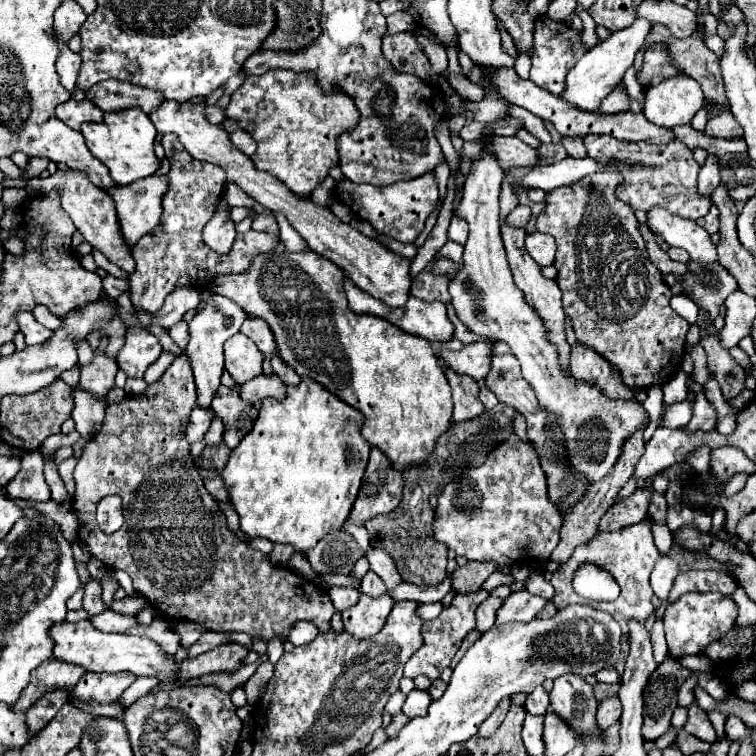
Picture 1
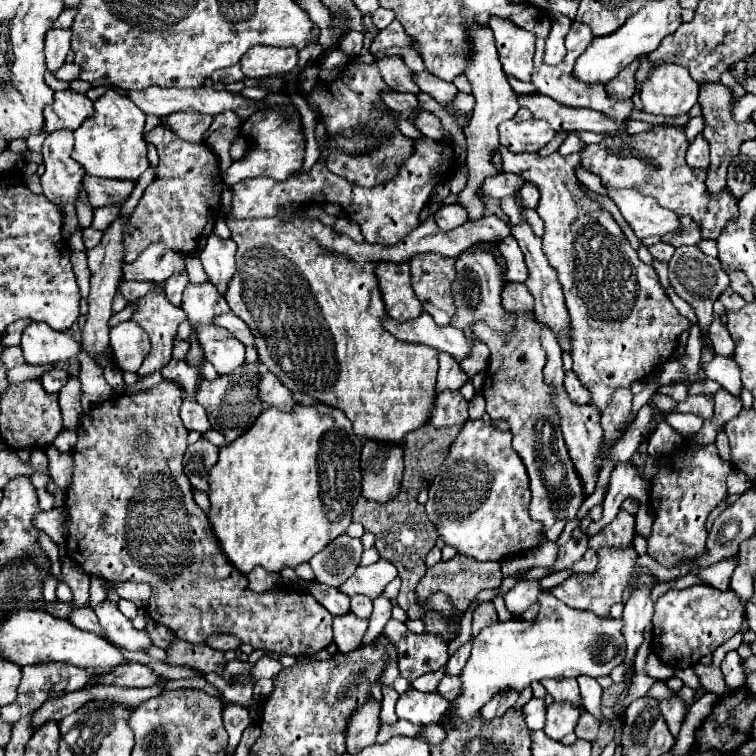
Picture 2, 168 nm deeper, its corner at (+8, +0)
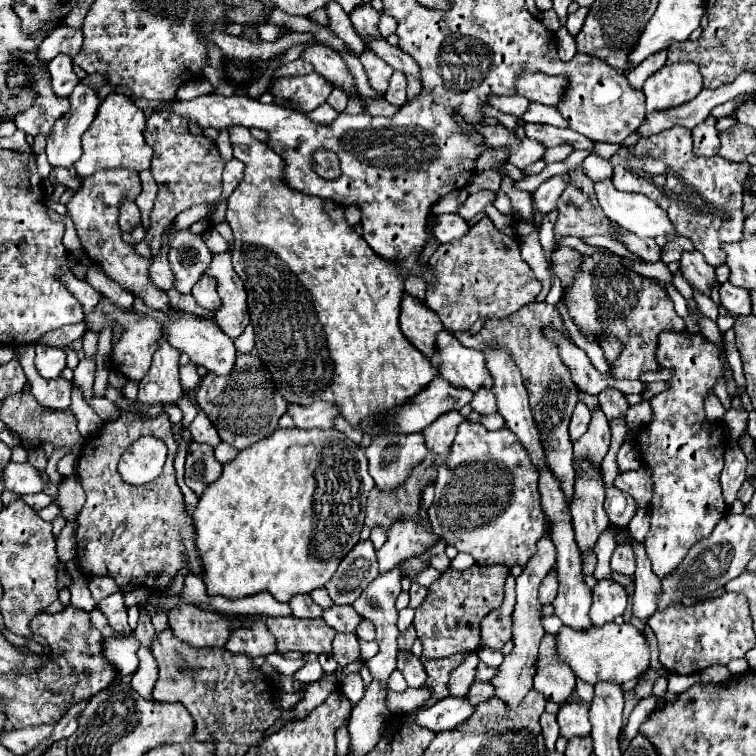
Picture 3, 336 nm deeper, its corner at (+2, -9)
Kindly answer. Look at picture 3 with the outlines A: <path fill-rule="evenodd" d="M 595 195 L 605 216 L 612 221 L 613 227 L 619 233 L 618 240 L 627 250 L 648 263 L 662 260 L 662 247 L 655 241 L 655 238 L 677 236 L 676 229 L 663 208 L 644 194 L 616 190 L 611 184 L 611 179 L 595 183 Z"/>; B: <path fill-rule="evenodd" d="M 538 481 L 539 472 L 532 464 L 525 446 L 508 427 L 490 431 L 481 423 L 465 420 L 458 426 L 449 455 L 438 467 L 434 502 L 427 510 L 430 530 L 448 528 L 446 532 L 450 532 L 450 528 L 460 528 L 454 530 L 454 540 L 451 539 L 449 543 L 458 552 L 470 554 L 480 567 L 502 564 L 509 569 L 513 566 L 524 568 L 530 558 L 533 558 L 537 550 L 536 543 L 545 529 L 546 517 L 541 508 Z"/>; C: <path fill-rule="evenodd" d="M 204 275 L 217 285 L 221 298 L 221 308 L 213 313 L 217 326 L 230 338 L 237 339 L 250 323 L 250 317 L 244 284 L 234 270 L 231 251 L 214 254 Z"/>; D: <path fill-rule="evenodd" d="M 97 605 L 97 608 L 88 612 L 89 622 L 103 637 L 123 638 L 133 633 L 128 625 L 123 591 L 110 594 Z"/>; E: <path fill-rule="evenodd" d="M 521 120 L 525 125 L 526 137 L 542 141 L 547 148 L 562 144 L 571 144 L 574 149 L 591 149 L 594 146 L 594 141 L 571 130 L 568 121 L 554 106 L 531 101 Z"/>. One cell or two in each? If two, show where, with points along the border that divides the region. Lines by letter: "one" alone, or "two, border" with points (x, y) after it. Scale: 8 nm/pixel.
A: two, border (613, 223), (617, 223), (638, 238), (654, 239)
B: one
C: one
D: two, border (97, 608), (106, 618), (108, 626), (117, 636)
E: two, border (524, 124), (526, 122), (534, 122), (547, 123), (557, 127), (569, 127)

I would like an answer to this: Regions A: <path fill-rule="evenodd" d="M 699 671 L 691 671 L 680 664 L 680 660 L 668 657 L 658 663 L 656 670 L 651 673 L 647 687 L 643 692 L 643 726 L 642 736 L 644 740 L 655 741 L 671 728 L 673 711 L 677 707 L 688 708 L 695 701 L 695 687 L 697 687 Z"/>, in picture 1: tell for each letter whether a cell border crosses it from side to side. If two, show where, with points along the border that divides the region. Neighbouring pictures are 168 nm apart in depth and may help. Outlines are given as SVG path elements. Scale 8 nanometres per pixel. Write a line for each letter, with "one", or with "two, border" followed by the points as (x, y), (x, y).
A: two, border (695, 675), (692, 674), (679, 687), (677, 691), (677, 706)

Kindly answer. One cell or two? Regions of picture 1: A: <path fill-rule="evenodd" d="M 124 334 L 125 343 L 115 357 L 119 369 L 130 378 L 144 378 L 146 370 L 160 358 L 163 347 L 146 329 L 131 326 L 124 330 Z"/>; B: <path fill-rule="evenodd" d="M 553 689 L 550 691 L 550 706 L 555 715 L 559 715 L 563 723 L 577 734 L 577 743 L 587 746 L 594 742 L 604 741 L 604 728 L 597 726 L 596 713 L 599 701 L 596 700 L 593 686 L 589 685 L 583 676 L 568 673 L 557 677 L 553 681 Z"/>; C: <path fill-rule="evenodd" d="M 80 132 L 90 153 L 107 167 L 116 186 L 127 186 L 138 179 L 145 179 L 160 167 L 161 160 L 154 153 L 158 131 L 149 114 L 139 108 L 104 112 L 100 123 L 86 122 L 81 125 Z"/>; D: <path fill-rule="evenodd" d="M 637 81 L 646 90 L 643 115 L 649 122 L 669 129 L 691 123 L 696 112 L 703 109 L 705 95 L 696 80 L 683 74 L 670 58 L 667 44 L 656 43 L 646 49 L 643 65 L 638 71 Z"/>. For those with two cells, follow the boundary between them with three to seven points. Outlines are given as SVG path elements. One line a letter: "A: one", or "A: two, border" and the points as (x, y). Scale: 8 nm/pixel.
A: one
B: one
C: one
D: two, border (682, 73), (665, 78), (659, 83), (649, 86), (646, 90)

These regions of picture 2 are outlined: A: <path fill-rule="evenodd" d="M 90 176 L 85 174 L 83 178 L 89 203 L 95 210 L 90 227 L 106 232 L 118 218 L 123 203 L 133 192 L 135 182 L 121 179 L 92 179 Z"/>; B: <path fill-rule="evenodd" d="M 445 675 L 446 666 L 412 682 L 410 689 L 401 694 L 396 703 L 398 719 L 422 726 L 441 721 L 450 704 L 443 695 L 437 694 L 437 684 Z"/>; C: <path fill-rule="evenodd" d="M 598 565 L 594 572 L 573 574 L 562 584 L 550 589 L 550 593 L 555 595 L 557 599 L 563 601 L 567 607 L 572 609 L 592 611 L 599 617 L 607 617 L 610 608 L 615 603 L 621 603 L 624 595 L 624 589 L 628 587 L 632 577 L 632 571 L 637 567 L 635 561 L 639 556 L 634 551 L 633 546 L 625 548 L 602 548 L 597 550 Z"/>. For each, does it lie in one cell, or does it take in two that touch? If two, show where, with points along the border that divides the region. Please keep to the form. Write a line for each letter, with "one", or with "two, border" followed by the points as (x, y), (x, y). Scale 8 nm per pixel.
A: two, border (122, 204), (107, 204), (94, 209)
B: two, border (411, 687), (418, 690), (436, 692)
C: one

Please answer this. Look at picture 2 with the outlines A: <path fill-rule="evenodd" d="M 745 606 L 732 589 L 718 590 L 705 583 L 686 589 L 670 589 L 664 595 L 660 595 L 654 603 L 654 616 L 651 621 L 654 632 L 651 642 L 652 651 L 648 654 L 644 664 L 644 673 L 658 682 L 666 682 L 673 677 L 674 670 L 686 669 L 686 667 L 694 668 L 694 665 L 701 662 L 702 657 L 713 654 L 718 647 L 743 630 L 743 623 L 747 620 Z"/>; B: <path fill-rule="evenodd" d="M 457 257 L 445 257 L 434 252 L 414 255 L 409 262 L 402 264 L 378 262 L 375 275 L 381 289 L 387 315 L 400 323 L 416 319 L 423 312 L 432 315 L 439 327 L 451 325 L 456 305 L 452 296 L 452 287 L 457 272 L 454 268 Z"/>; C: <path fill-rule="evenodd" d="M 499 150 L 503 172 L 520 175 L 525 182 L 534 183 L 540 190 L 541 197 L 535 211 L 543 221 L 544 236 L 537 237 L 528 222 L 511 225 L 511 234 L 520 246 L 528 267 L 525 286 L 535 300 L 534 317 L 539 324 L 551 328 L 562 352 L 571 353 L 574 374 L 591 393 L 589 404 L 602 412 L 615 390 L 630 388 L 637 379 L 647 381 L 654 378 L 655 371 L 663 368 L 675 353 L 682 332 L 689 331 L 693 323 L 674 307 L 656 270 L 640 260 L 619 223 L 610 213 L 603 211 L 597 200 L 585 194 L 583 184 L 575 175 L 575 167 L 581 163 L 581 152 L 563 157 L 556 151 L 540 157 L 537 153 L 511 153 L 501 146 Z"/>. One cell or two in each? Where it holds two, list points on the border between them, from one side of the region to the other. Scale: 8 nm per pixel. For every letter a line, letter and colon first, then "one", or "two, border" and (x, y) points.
A: two, border (652, 650), (662, 660), (673, 670)
B: two, border (409, 262), (410, 284), (424, 311)
C: two, border (541, 237), (542, 252), (555, 271), (564, 295), (571, 352)

